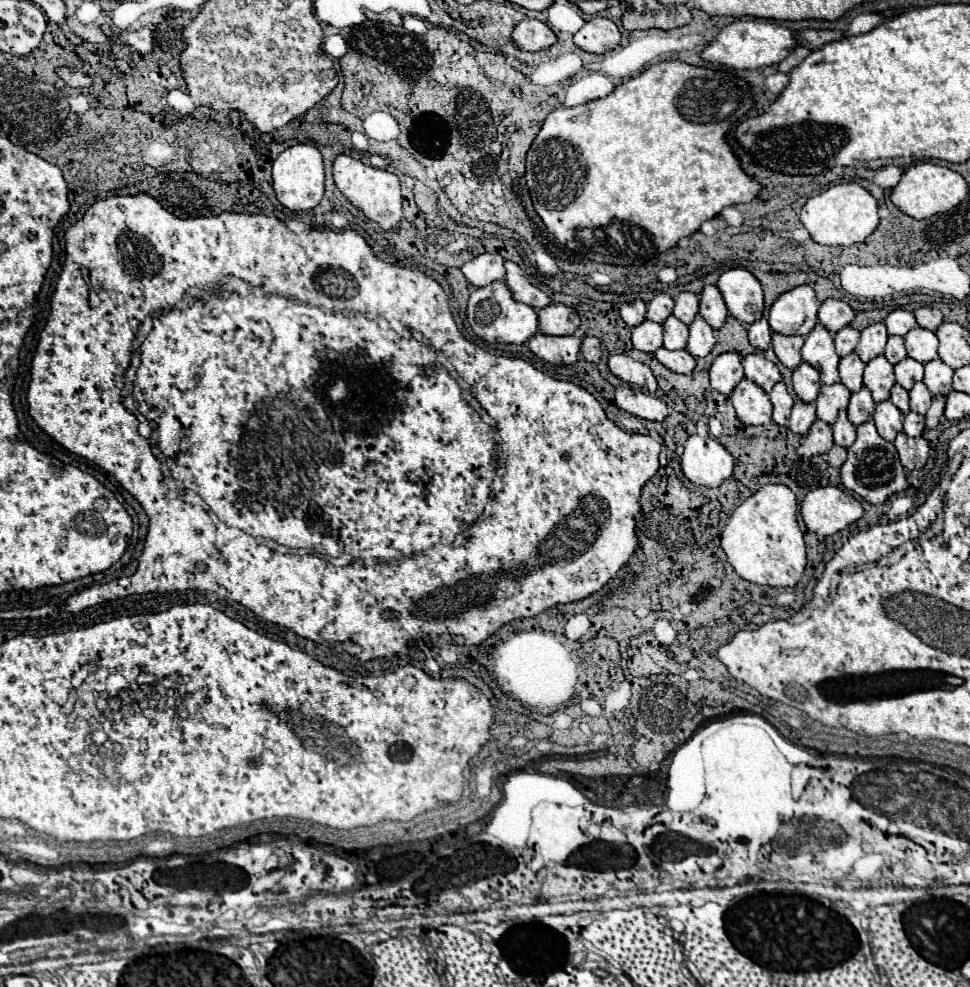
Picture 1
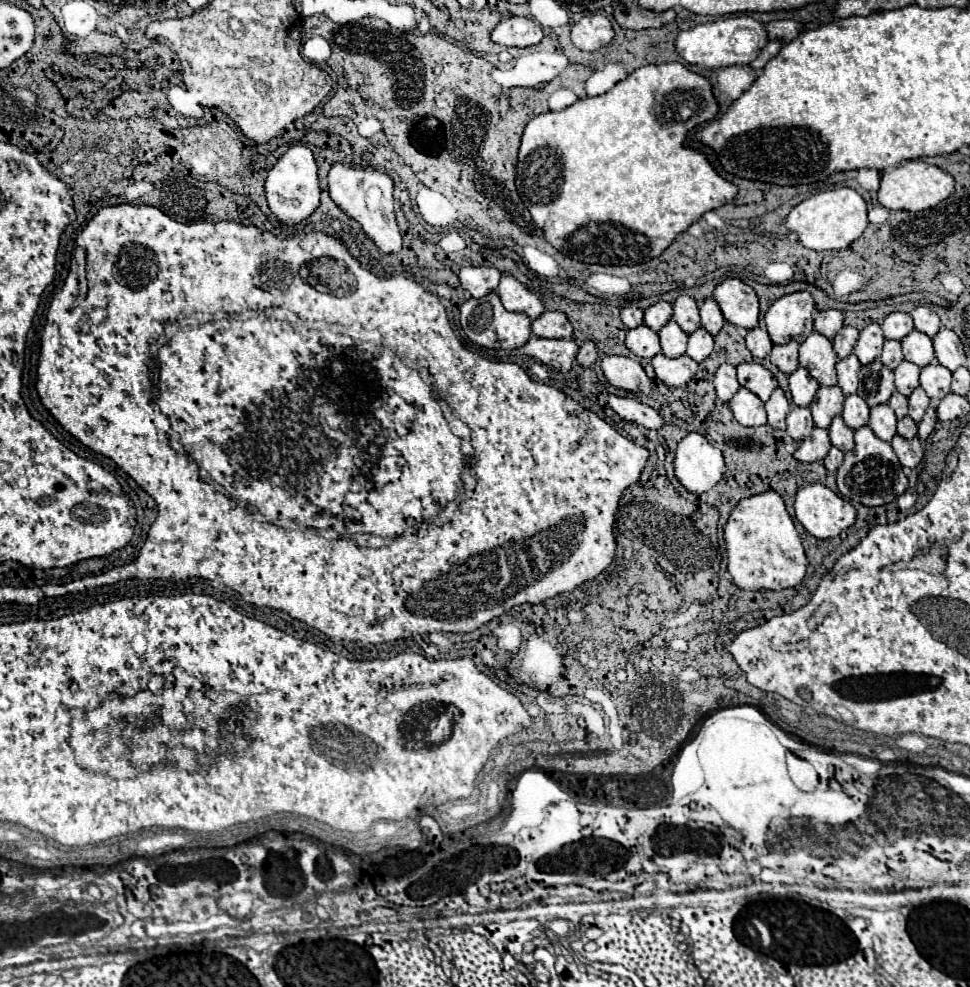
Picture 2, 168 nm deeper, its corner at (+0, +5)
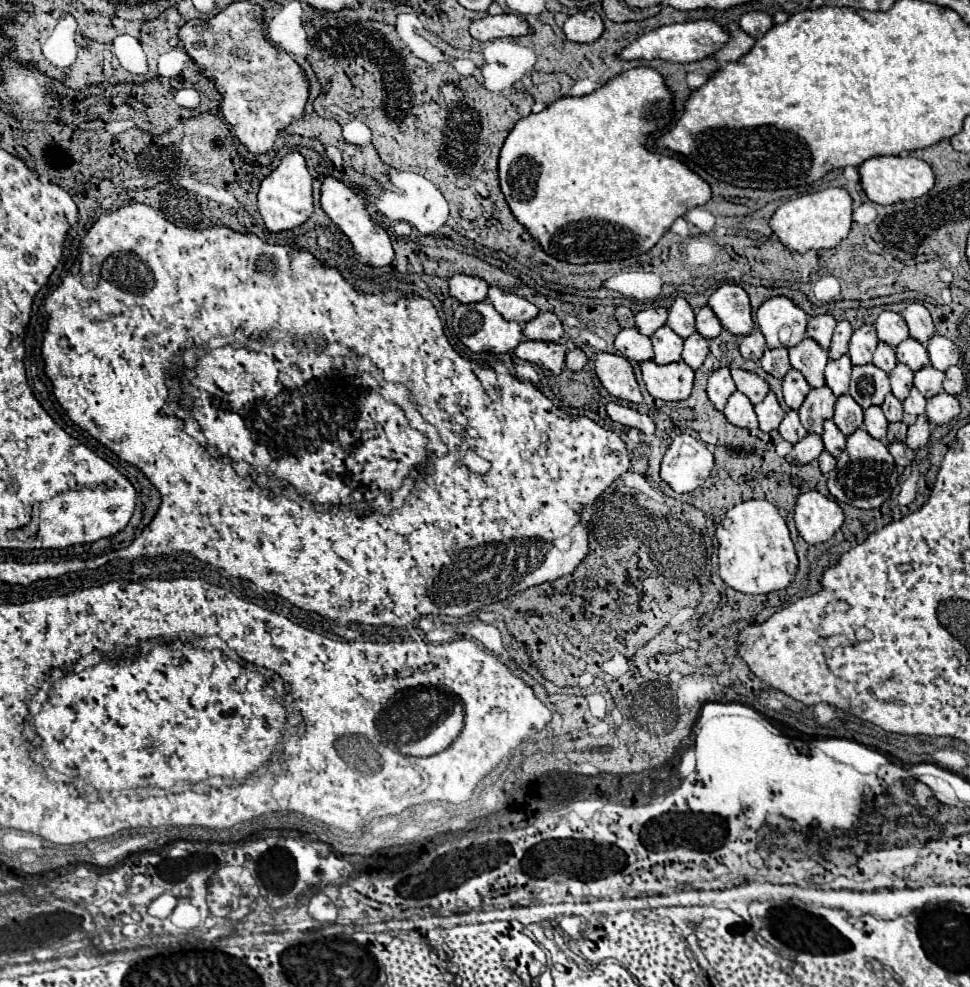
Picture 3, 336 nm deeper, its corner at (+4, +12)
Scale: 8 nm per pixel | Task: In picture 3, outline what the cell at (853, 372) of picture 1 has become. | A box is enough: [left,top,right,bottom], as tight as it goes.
[825,354,851,396]

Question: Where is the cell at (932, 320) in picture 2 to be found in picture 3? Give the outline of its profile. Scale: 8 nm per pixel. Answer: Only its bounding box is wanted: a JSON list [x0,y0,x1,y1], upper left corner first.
[901,302,935,344]

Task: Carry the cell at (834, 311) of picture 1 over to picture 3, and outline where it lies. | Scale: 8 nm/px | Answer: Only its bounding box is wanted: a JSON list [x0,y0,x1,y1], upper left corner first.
[807,314,835,348]

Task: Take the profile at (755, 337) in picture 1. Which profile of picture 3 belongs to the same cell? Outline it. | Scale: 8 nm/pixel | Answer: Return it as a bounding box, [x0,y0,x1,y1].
[739,330,767,362]

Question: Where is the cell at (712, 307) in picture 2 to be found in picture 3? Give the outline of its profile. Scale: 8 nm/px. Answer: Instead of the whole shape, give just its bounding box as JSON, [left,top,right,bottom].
[697,306,721,338]

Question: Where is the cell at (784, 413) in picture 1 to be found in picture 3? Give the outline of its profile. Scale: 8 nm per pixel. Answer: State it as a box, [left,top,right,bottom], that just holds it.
[755,392,785,432]

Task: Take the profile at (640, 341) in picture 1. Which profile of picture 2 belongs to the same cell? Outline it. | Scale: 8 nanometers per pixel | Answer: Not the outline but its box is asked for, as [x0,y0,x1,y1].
[625,325,661,359]

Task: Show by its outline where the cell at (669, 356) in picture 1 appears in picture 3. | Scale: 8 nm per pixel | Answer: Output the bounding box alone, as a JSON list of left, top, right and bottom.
[641,360,693,402]

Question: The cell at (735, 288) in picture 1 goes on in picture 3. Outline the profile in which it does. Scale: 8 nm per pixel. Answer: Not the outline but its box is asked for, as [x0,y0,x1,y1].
[709,284,753,336]

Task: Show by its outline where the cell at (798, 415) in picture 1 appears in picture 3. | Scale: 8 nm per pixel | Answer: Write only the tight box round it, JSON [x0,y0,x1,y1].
[779,410,807,444]

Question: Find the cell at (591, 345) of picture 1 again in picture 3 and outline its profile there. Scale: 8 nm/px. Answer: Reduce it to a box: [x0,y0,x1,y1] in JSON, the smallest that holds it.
[565,348,587,370]

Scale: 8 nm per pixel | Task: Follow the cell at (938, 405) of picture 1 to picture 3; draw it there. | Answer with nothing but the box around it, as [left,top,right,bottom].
[905,416,931,450]

